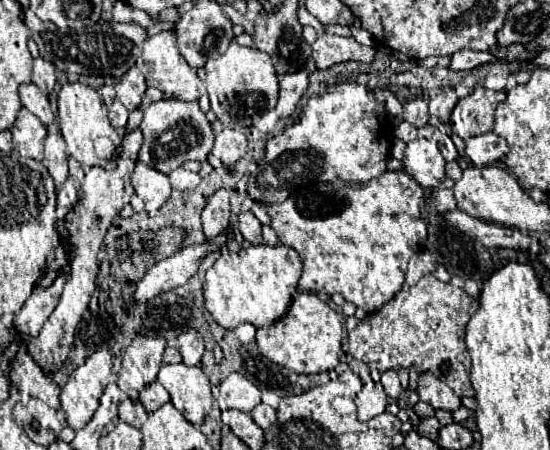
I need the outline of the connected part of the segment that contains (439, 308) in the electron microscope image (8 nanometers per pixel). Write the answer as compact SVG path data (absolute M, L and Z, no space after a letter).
M425 275L417 281L417 285L409 289L401 289L391 301L387 301L381 309L375 313L367 313L353 331L349 331L349 353L363 361L367 367L377 369L379 373L393 369L409 369L411 365L417 369L417 373L433 373L441 381L445 381L459 397L473 397L473 387L469 383L469 355L465 347L465 325L471 319L471 315L477 311L479 301L469 297L463 289L453 287L451 283L441 283L433 275Z

